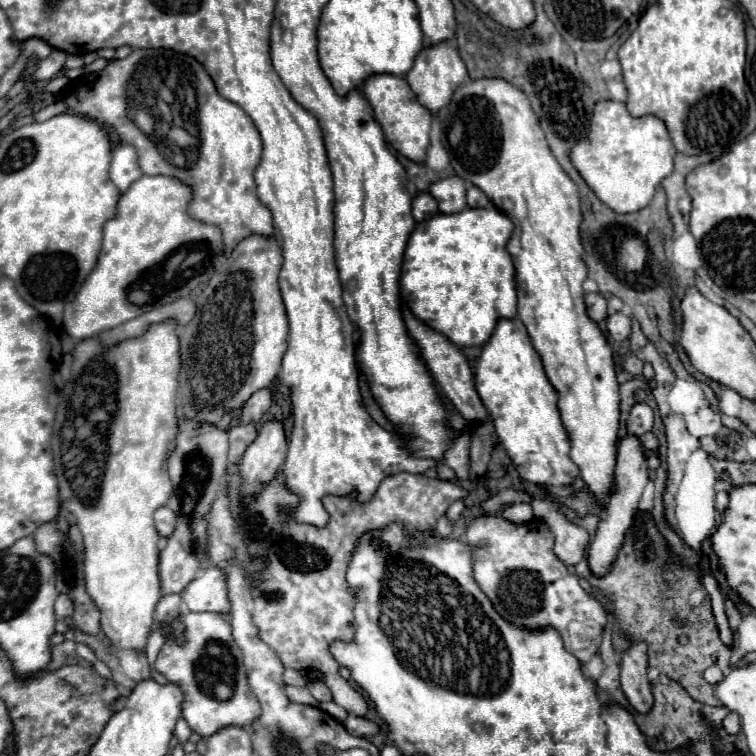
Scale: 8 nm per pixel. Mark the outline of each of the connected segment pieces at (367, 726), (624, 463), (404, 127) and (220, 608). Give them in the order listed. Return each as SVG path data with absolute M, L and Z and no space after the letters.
M348 716L344 720L344 728L354 736L374 736L378 732L378 726L370 720L364 720L360 716Z
M624 436L618 444L618 462L616 462L616 472L614 472L614 486L612 486L610 502L602 510L604 520L600 520L596 538L590 542L590 550L588 550L588 562L590 562L590 568L594 574L598 574L598 576L606 574L610 564L614 562L618 548L622 546L624 536L632 526L632 518L638 510L638 502L640 502L642 490L648 484L648 480L650 480L650 472L648 472L646 454L644 454L640 438L638 436Z
M374 74L364 80L362 94L370 102L374 116L376 116L378 124L382 126L386 140L406 158L410 158L414 162L424 162L426 148L430 144L428 134L430 134L432 114L428 108L424 108L416 100L416 94L410 90L408 82L402 76L394 76L394 74Z
M210 566L200 570L198 576L184 588L182 600L190 612L228 612L226 584L220 568Z

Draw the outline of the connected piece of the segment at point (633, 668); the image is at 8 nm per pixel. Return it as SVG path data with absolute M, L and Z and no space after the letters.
M644 640L632 642L624 656L622 656L622 664L620 664L620 682L622 682L622 690L628 696L630 704L638 710L638 712L648 712L654 704L652 698L652 686L646 678L646 668L648 668L648 644Z

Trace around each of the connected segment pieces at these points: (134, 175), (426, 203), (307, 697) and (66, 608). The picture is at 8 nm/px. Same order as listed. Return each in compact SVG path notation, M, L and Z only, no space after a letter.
M118 146L112 150L110 162L110 180L118 186L120 194L124 194L132 182L142 176L140 166L136 162L136 150L132 146Z
M418 192L418 196L412 202L412 214L416 218L416 222L434 216L438 212L438 204L434 200L434 196L430 192Z
M286 686L286 696L288 696L292 702L298 702L298 704L318 706L318 702L312 698L312 694L310 694L306 688L300 688L300 686Z
M60 594L56 598L56 618L72 616L72 600L66 594Z

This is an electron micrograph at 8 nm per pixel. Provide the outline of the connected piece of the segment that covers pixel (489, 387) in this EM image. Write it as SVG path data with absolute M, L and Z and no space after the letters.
M502 318L484 344L476 366L476 390L496 426L498 440L514 462L518 474L534 484L562 486L578 476L570 460L570 440L556 408L556 390L548 382L540 354L534 350L524 324L518 318Z

